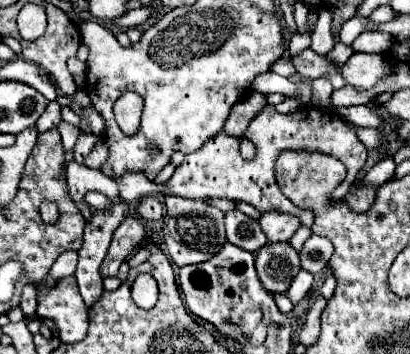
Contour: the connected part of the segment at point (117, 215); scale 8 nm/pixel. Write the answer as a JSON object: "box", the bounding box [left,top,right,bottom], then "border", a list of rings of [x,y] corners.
{"box":[77,200,127,308],"border":[[[115,200],[111,212],[95,212],[91,222],[85,224],[83,246],[79,250],[79,264],[77,264],[77,284],[85,304],[91,308],[103,294],[103,278],[99,274],[99,266],[107,254],[111,244],[111,236],[121,220],[127,216],[127,204]]]}

